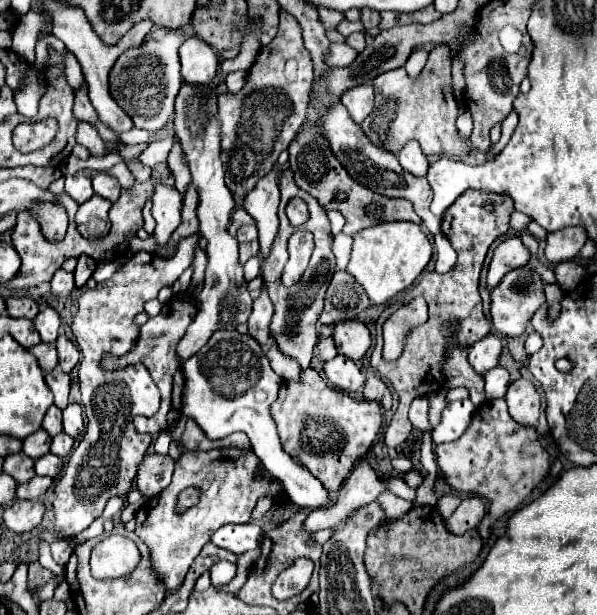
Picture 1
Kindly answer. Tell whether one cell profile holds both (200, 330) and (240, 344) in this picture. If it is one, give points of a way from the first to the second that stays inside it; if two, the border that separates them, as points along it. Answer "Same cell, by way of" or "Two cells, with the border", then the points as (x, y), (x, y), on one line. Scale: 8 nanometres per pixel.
Two cells, with the border (184, 362), (197, 353), (215, 331), (236, 329)

